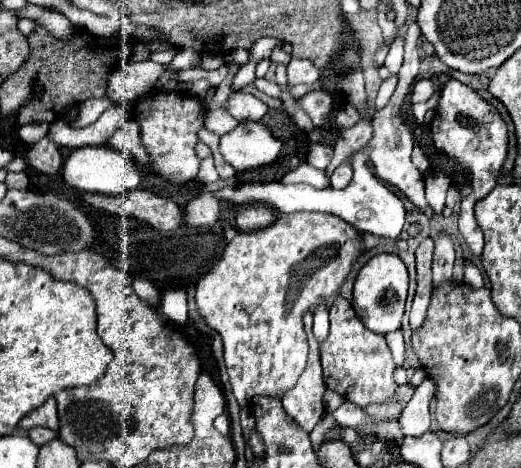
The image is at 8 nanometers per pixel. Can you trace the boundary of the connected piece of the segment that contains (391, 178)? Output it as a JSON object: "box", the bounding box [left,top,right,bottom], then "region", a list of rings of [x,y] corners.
{"box":[365,22,433,216],"region":[[[409,22],[407,24],[409,30],[407,30],[407,36],[405,36],[405,62],[399,70],[399,82],[397,82],[397,88],[389,100],[389,104],[381,110],[375,112],[375,118],[373,118],[373,138],[371,142],[365,146],[369,158],[371,158],[371,164],[375,168],[375,174],[377,178],[385,180],[387,184],[399,188],[415,206],[419,206],[423,210],[423,214],[427,216],[433,216],[433,210],[429,208],[427,200],[425,200],[425,182],[423,182],[423,176],[421,172],[413,166],[411,162],[411,150],[413,150],[413,134],[409,132],[407,124],[403,122],[401,118],[401,102],[405,98],[405,94],[409,92],[409,86],[415,82],[417,74],[419,74],[419,50],[417,50],[417,42],[419,42],[419,28],[415,22]]]}

